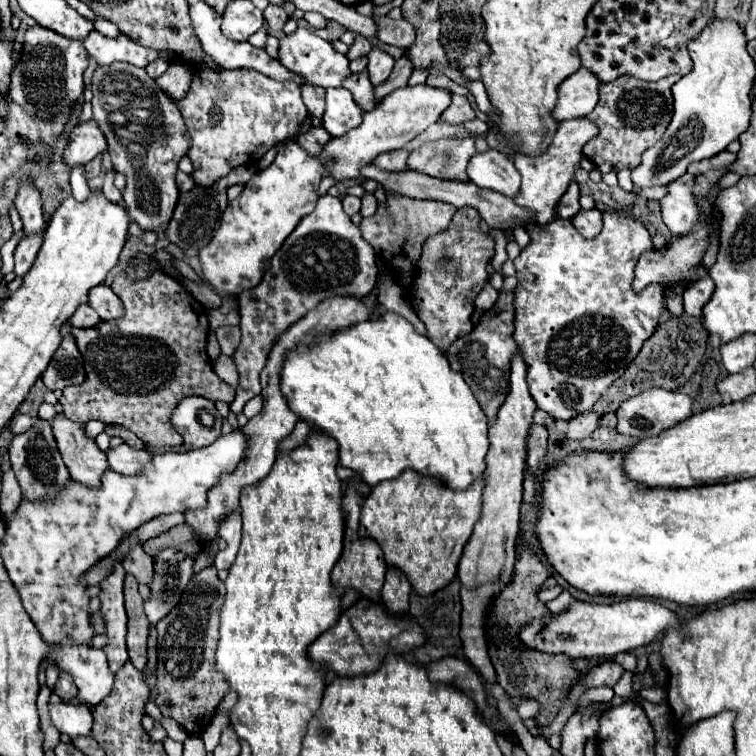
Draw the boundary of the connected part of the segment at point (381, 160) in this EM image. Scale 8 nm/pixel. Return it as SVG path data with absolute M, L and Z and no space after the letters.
M409 150L385 152L385 154L377 156L377 160L373 164L381 170L387 170L387 172L405 172L405 170L409 170L407 158L409 158Z

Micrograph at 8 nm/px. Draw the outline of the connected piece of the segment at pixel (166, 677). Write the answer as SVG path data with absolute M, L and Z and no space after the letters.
M209 566L193 576L189 582L189 588L185 588L185 596L181 596L181 602L169 616L165 616L155 628L157 628L157 696L155 704L161 710L165 718L173 718L189 736L197 736L205 730L205 726L211 722L215 708L219 700L229 692L229 686L217 672L213 672L215 664L215 648L217 648L217 636L219 636L219 610L223 604L225 586L217 578L217 568Z

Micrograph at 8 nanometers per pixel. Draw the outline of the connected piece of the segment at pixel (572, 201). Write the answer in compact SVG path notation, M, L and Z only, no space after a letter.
M573 180L573 182L569 184L565 196L561 198L561 204L557 206L557 216L569 220L569 218L573 218L579 210L581 210L581 206L579 206L579 186L577 186L577 182Z

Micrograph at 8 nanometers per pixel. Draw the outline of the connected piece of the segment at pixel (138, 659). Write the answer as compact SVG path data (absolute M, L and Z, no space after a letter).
M125 576L125 608L128 616L127 648L129 660L137 670L145 668L147 662L147 634L149 622L143 612L143 598L139 596L135 576Z

